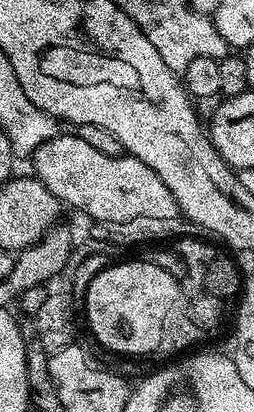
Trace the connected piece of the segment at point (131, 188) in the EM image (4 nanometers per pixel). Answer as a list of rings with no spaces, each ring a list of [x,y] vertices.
[[[57,134],[50,138],[50,142],[38,146],[38,150],[32,153],[30,163],[36,167],[36,179],[60,199],[61,205],[68,207],[69,204],[85,212],[93,221],[125,222],[135,217],[174,218],[181,215],[174,194],[166,190],[166,182],[162,182],[150,166],[127,154],[101,154],[74,134]]]

